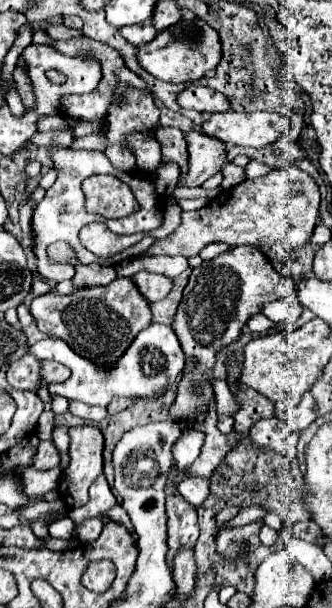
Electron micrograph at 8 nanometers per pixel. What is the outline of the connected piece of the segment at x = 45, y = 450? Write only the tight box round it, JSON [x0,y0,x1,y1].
[32,442,60,470]

